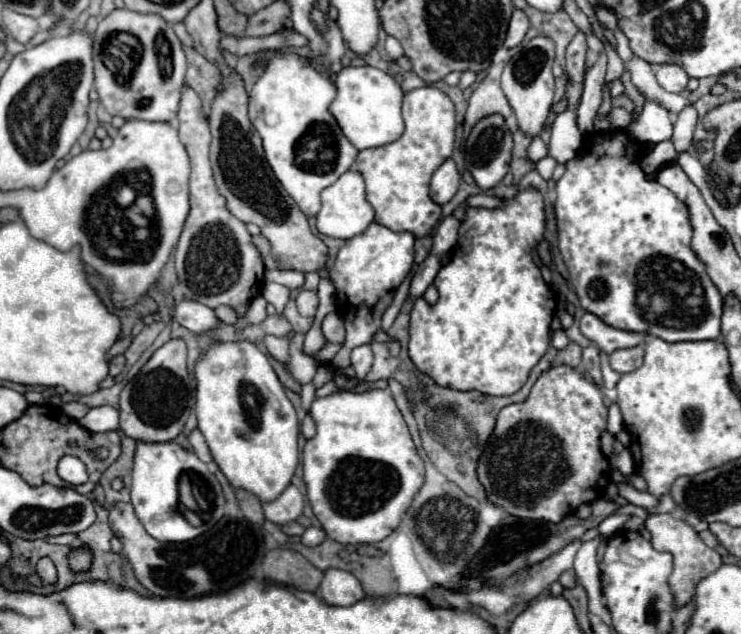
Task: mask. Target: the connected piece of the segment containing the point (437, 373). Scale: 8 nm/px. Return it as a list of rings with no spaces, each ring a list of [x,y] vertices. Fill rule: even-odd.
[[[536,189],[520,191],[514,199],[506,199],[504,207],[498,209],[468,207],[468,217],[460,227],[456,253],[434,279],[440,293],[438,301],[428,305],[424,299],[416,299],[410,317],[410,359],[438,385],[458,391],[476,389],[486,395],[512,395],[528,381],[532,367],[550,347],[550,323],[556,309],[554,293],[544,283],[540,267],[530,255],[544,237],[544,225],[544,199]]]

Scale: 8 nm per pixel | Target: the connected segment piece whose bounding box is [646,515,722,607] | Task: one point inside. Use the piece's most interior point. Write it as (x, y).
(693, 560)

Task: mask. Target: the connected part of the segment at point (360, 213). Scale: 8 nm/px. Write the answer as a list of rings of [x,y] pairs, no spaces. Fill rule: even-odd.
[[[346,171],[344,175],[338,177],[336,183],[326,187],[322,191],[322,209],[316,215],[318,219],[318,231],[328,237],[338,237],[338,239],[350,239],[362,231],[374,221],[374,209],[366,199],[364,191],[364,181],[358,171]]]

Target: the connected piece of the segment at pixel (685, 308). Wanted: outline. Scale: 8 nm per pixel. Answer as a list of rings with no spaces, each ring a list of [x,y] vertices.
[[[608,131],[608,133],[592,133],[586,137],[586,143],[582,151],[566,163],[566,173],[562,179],[556,183],[556,203],[554,203],[554,213],[558,221],[558,249],[564,259],[564,265],[570,275],[570,283],[576,289],[576,295],[580,299],[580,305],[598,315],[604,323],[624,329],[624,331],[634,331],[634,333],[648,333],[654,337],[660,337],[664,341],[704,341],[704,339],[718,339],[720,335],[720,317],[722,317],[722,297],[714,283],[710,281],[706,267],[702,261],[698,261],[696,253],[690,249],[690,237],[692,237],[692,225],[690,225],[690,213],[670,189],[658,185],[656,181],[648,179],[648,175],[640,167],[640,149],[634,143],[634,139],[626,131]]]

